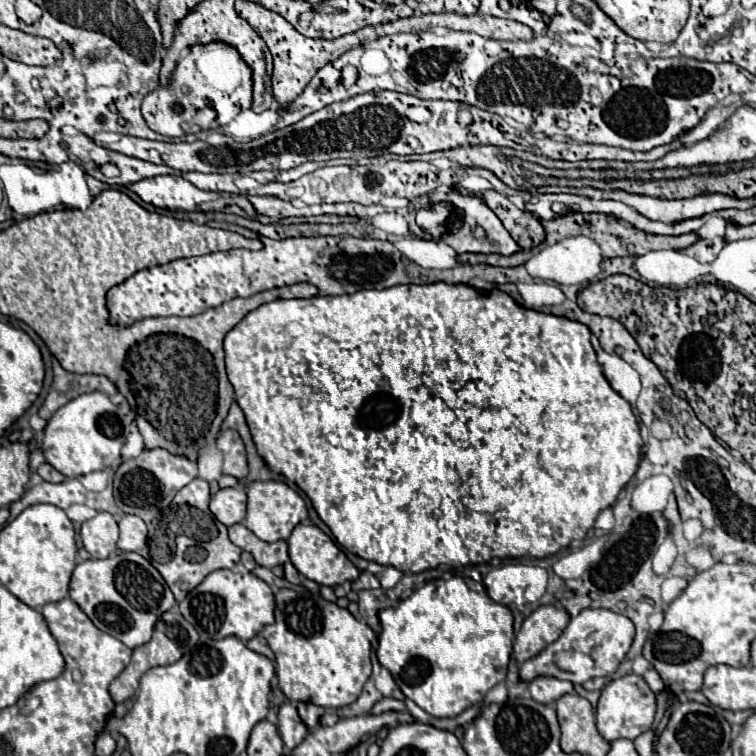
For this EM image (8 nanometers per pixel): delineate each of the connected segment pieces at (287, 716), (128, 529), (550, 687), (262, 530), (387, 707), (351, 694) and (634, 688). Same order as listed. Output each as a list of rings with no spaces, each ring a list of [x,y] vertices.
[[[282,704],[280,712],[278,712],[278,730],[282,734],[282,740],[286,744],[286,748],[294,748],[298,746],[304,736],[308,734],[308,726],[300,720],[296,708],[292,704]]]
[[[124,514],[118,524],[120,524],[118,548],[140,552],[146,546],[146,534],[148,534],[144,520],[132,514]]]
[[[538,676],[528,682],[528,688],[532,698],[542,704],[554,704],[560,696],[574,692],[574,686],[568,680],[556,680],[552,676]]]
[[[256,480],[256,482],[250,482],[246,488],[248,488],[246,490],[248,492],[248,514],[246,514],[244,526],[250,528],[260,540],[266,540],[266,542],[288,540],[294,526],[308,518],[304,498],[294,488],[290,488],[286,482]]]
[[[382,698],[382,700],[372,708],[372,714],[382,714],[382,712],[406,712],[406,704],[404,704],[404,700]]]
[[[296,586],[296,590],[290,588],[280,588],[276,592],[276,622],[272,626],[264,626],[260,632],[270,648],[276,654],[276,676],[278,676],[278,686],[284,692],[288,700],[302,700],[302,702],[312,702],[322,708],[340,708],[346,704],[352,704],[366,680],[372,673],[370,664],[370,650],[372,650],[369,638],[376,638],[372,628],[360,620],[356,620],[346,608],[340,608],[334,602],[324,600],[316,592],[308,592],[302,586]]]
[[[628,674],[628,676],[622,676],[622,678],[610,680],[604,686],[602,696],[598,700],[598,708],[596,708],[598,732],[602,734],[602,738],[606,742],[612,742],[612,740],[618,740],[618,738],[634,740],[642,732],[652,728],[654,716],[656,716],[656,696],[648,688],[644,678],[636,676],[636,674]]]

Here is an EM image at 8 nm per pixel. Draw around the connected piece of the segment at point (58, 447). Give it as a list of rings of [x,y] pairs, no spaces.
[[[90,392],[70,400],[48,420],[44,434],[42,450],[46,460],[66,478],[76,478],[94,470],[116,466],[126,440],[122,420],[118,418],[118,406],[104,392]]]

